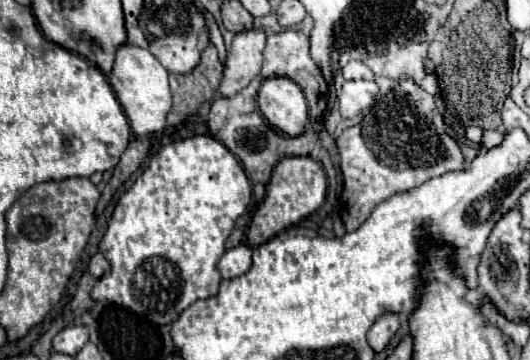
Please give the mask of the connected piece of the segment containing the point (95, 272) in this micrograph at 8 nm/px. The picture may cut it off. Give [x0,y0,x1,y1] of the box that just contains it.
[89,253,109,279]

